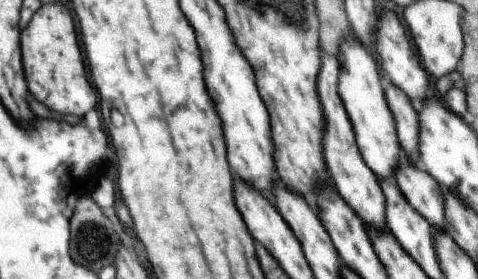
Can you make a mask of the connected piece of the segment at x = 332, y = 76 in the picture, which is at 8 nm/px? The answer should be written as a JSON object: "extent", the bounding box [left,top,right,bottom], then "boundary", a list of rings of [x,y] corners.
{"extent":[320,54,386,230],"boundary":[[[324,54],[324,67],[320,67],[320,99],[324,99],[324,115],[328,115],[328,135],[324,135],[324,157],[328,159],[328,169],[326,171],[332,171],[332,187],[342,196],[347,202],[348,207],[355,212],[357,216],[362,220],[366,228],[378,228],[383,230],[386,228],[385,221],[385,197],[383,195],[380,183],[377,177],[366,167],[364,161],[360,157],[356,142],[354,126],[350,123],[346,110],[342,105],[340,96],[337,90],[338,79],[338,62],[335,56]]]}

